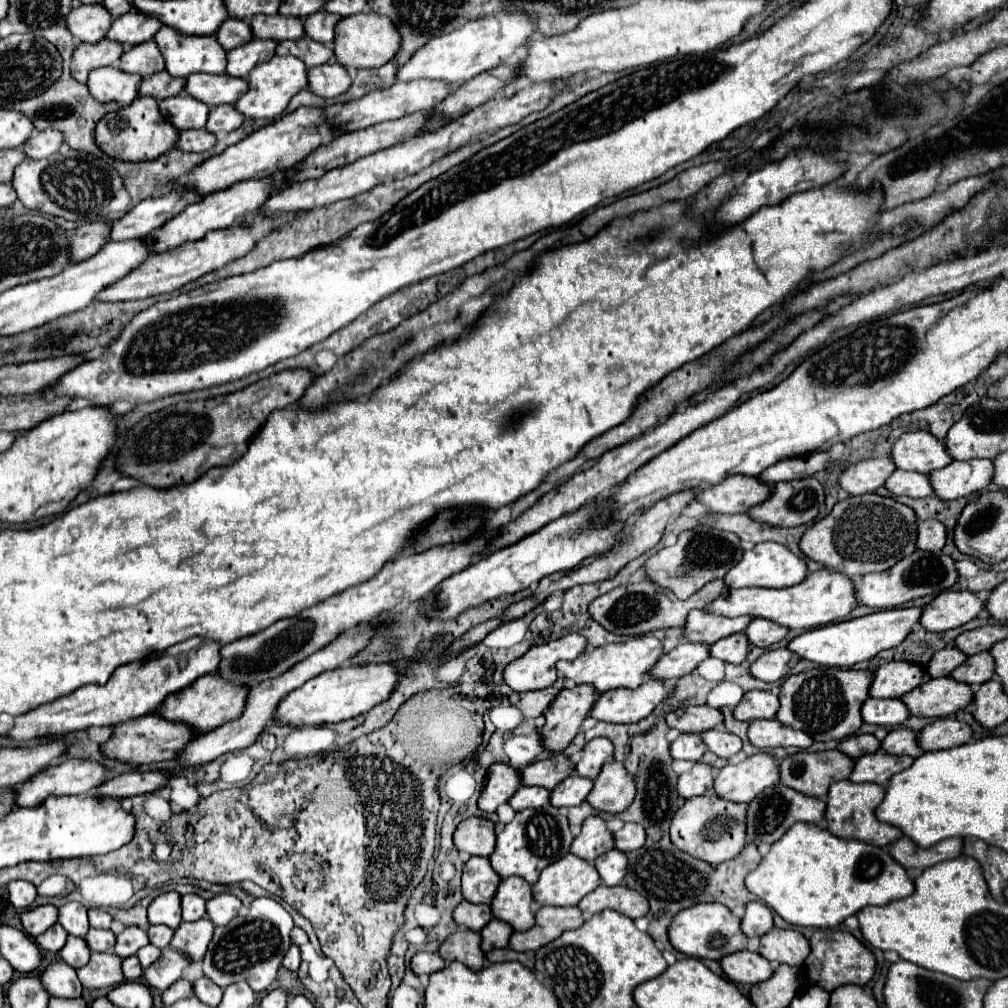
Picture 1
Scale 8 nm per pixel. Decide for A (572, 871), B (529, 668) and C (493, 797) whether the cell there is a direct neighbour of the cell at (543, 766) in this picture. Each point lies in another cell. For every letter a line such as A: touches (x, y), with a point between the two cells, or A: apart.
A: apart
B: apart
C: touches (519, 777)

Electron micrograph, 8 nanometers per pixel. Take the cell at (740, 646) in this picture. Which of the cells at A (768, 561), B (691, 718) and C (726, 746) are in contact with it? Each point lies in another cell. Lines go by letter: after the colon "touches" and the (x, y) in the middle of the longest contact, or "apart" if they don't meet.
A: apart
B: apart
C: apart

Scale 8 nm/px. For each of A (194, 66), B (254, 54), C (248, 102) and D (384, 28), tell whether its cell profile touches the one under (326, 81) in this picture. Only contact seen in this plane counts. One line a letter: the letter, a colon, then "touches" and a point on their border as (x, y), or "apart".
A: apart
B: apart
C: touches (307, 77)
D: touches (339, 64)

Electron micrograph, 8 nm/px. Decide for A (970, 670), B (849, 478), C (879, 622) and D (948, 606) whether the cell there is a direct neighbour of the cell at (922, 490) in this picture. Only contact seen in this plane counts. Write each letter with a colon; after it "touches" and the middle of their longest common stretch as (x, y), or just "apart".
A: apart
B: touches (889, 476)
C: apart
D: apart

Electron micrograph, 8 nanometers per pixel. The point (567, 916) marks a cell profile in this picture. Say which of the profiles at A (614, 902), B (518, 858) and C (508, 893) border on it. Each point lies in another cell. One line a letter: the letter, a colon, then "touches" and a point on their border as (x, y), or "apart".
A: touches (581, 912)
B: apart
C: touches (531, 926)

